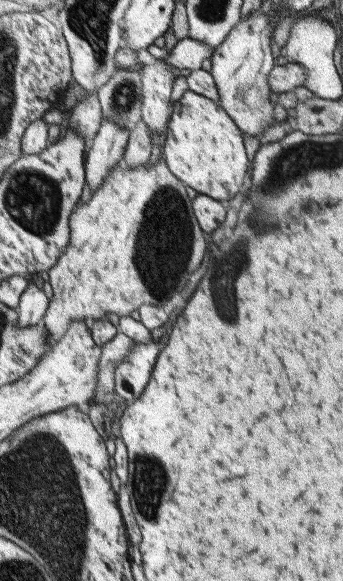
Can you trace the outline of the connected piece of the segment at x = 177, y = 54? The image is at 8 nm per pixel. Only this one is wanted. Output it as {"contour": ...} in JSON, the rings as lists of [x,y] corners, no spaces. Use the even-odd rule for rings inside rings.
{"contour":[[[187,37],[177,42],[164,62],[177,69],[193,71],[201,69],[204,59],[212,59],[213,52],[210,45]]]}

